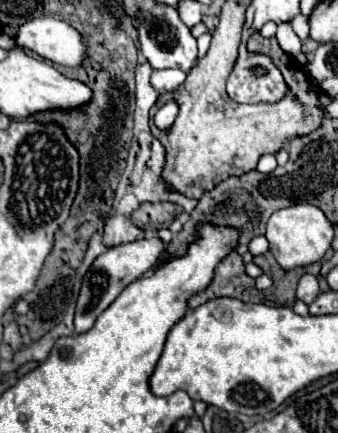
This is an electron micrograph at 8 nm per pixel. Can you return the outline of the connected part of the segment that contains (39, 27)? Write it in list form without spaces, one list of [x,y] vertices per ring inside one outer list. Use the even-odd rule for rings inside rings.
[[[53,16],[25,22],[19,28],[17,44],[67,68],[77,68],[87,58],[87,44],[79,30]]]

